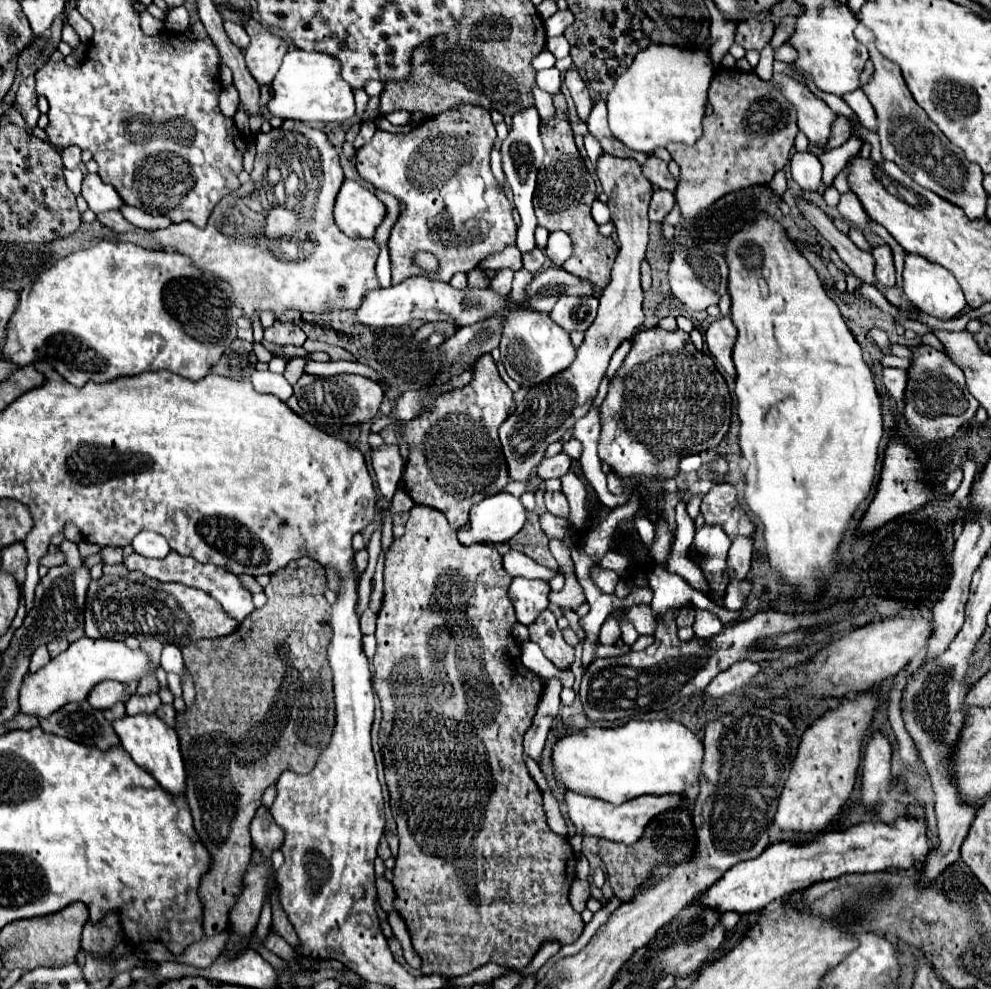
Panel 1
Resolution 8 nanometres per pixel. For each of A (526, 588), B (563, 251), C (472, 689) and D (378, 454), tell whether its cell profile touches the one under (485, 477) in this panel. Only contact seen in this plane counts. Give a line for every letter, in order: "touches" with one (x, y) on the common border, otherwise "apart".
A: apart
B: apart
C: touches (440, 512)
D: touches (403, 472)

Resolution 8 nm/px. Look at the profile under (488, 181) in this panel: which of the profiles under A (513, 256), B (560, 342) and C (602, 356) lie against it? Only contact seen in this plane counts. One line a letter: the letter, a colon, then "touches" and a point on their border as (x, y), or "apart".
A: touches (495, 252)
B: touches (421, 275)
C: apart

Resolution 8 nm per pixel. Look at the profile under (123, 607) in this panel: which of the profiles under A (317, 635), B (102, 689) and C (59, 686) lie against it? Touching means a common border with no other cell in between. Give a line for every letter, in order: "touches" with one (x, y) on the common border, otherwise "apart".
A: touches (210, 638)
B: apart
C: touches (104, 638)

